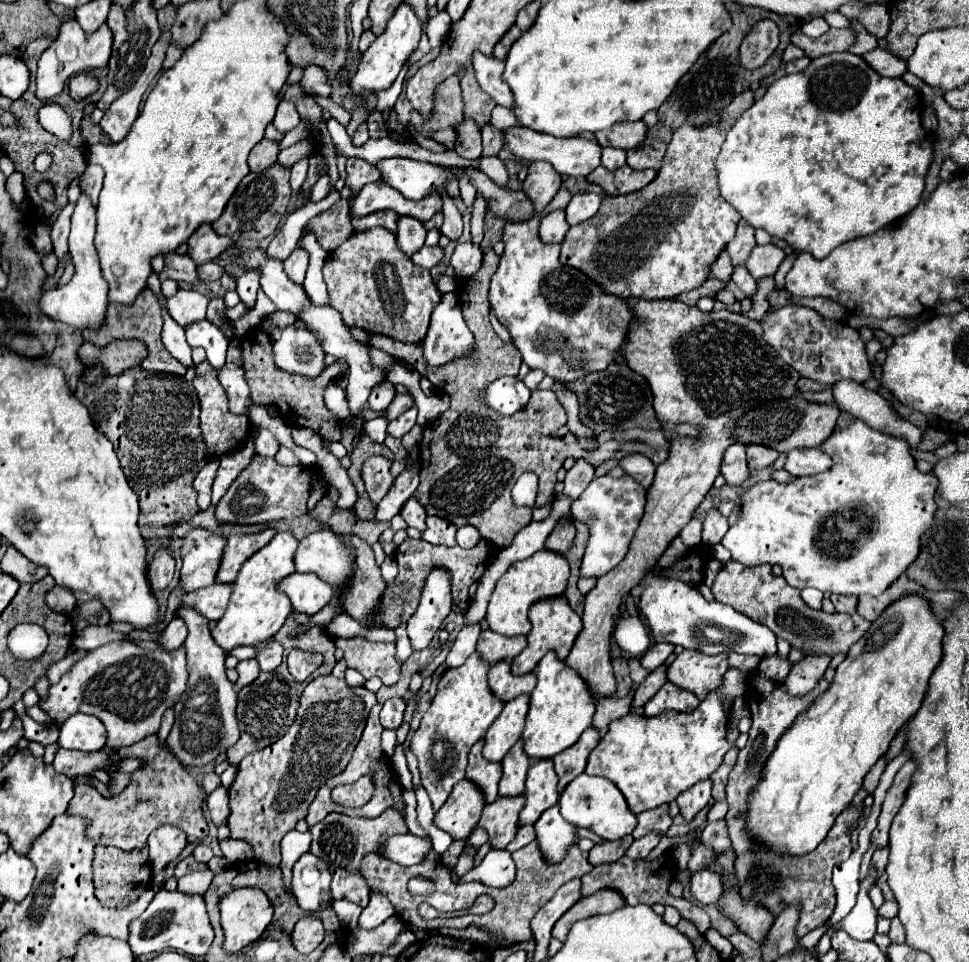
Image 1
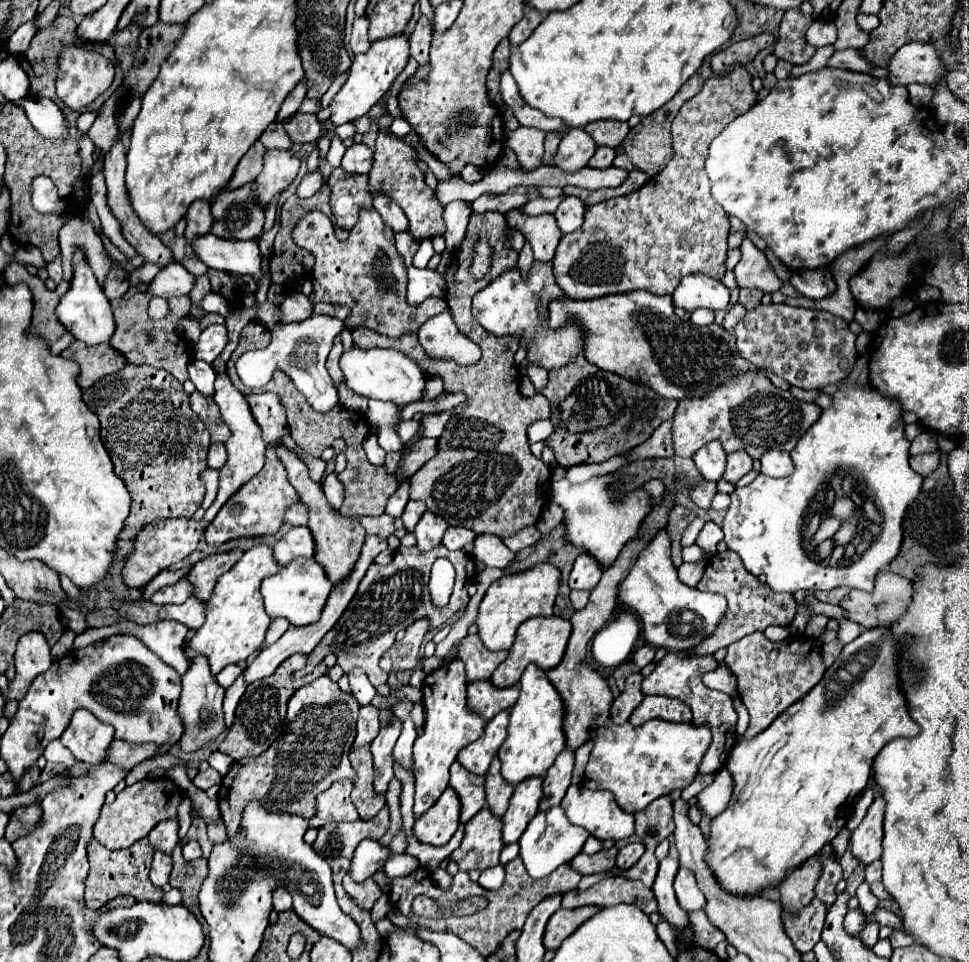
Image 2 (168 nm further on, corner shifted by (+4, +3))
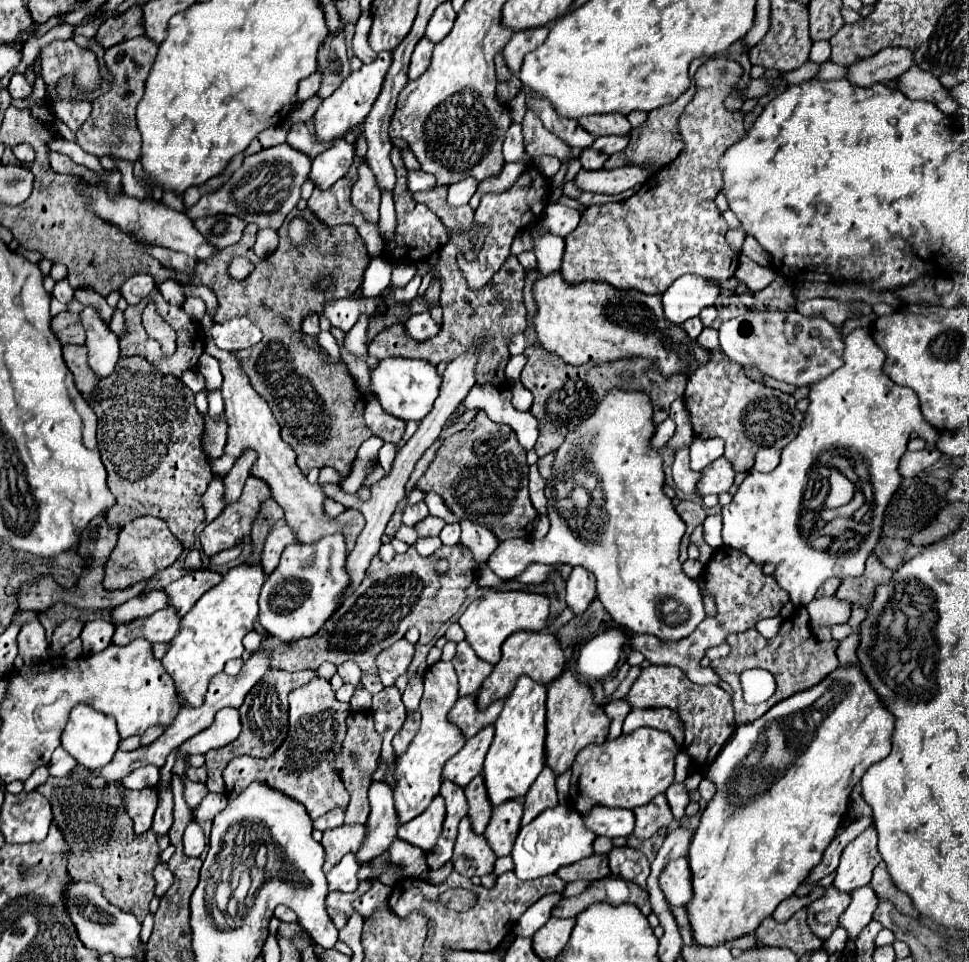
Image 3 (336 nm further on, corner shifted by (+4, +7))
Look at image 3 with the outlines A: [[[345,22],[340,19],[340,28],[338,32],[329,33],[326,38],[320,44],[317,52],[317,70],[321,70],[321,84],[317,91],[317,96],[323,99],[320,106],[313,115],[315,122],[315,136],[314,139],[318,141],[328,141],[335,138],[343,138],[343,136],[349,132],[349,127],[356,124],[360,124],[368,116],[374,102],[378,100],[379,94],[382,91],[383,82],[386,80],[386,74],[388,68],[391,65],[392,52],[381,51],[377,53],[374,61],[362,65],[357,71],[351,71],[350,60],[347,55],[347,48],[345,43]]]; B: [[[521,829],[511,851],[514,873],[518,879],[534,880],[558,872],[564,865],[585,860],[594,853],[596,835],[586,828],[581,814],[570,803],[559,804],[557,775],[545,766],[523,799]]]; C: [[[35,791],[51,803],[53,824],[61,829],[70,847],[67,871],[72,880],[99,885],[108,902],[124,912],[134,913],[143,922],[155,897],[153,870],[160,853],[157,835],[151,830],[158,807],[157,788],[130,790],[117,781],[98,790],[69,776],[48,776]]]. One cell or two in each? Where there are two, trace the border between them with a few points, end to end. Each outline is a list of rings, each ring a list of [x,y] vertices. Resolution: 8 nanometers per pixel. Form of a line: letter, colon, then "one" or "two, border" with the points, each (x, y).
A: two, border (351, 71), (338, 86), (323, 99)
B: two, border (558, 805), (545, 808), (528, 823), (521, 826)
C: two, border (125, 788), (122, 791), (122, 801), (132, 822), (132, 829), (136, 833), (150, 830)

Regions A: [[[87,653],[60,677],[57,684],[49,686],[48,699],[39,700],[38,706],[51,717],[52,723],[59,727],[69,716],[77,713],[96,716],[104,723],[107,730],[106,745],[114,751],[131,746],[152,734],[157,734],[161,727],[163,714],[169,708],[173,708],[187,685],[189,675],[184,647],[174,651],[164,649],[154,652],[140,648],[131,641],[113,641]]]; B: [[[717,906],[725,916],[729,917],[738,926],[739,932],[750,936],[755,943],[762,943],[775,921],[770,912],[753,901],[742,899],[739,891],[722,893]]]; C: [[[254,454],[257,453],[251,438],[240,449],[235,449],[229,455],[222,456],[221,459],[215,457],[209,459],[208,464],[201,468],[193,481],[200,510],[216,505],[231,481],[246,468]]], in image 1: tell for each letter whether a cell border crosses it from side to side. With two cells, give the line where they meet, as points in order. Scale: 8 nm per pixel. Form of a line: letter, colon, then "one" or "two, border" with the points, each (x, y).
A: one
B: one
C: two, border (220, 459), (212, 483), (211, 504)

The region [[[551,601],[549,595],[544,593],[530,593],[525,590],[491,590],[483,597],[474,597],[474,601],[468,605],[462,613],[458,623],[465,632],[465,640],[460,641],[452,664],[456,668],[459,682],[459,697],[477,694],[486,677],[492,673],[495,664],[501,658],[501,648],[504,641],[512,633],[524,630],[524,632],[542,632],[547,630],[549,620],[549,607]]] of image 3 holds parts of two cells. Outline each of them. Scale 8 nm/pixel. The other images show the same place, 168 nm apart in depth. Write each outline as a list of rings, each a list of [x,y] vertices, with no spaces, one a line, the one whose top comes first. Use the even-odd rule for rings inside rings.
[[[526,589],[519,591],[491,590],[483,597],[474,597],[474,601],[468,605],[457,622],[465,632],[465,640],[470,643],[471,649],[474,649],[480,660],[498,664],[502,644],[509,635],[520,630],[542,632],[549,628],[550,604],[550,596],[544,593],[530,593]]]
[[[466,640],[458,643],[456,654],[451,662],[456,668],[459,697],[477,694],[486,677],[495,667],[495,664],[480,660],[478,654],[471,649],[470,643]]]

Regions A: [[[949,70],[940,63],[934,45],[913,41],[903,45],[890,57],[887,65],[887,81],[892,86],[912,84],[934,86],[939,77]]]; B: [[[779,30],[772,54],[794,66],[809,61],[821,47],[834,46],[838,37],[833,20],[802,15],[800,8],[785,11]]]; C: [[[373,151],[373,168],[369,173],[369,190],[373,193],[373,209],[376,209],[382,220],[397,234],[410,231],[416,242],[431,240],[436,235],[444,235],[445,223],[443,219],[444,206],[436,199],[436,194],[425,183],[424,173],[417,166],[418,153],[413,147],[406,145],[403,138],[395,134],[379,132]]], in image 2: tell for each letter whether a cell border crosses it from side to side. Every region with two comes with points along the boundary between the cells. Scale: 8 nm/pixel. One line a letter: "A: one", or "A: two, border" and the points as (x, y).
A: one
B: two, border (813, 18), (804, 37), (809, 44), (817, 49)
C: two, border (373, 193), (381, 191), (389, 196), (401, 208), (407, 218), (410, 230)

